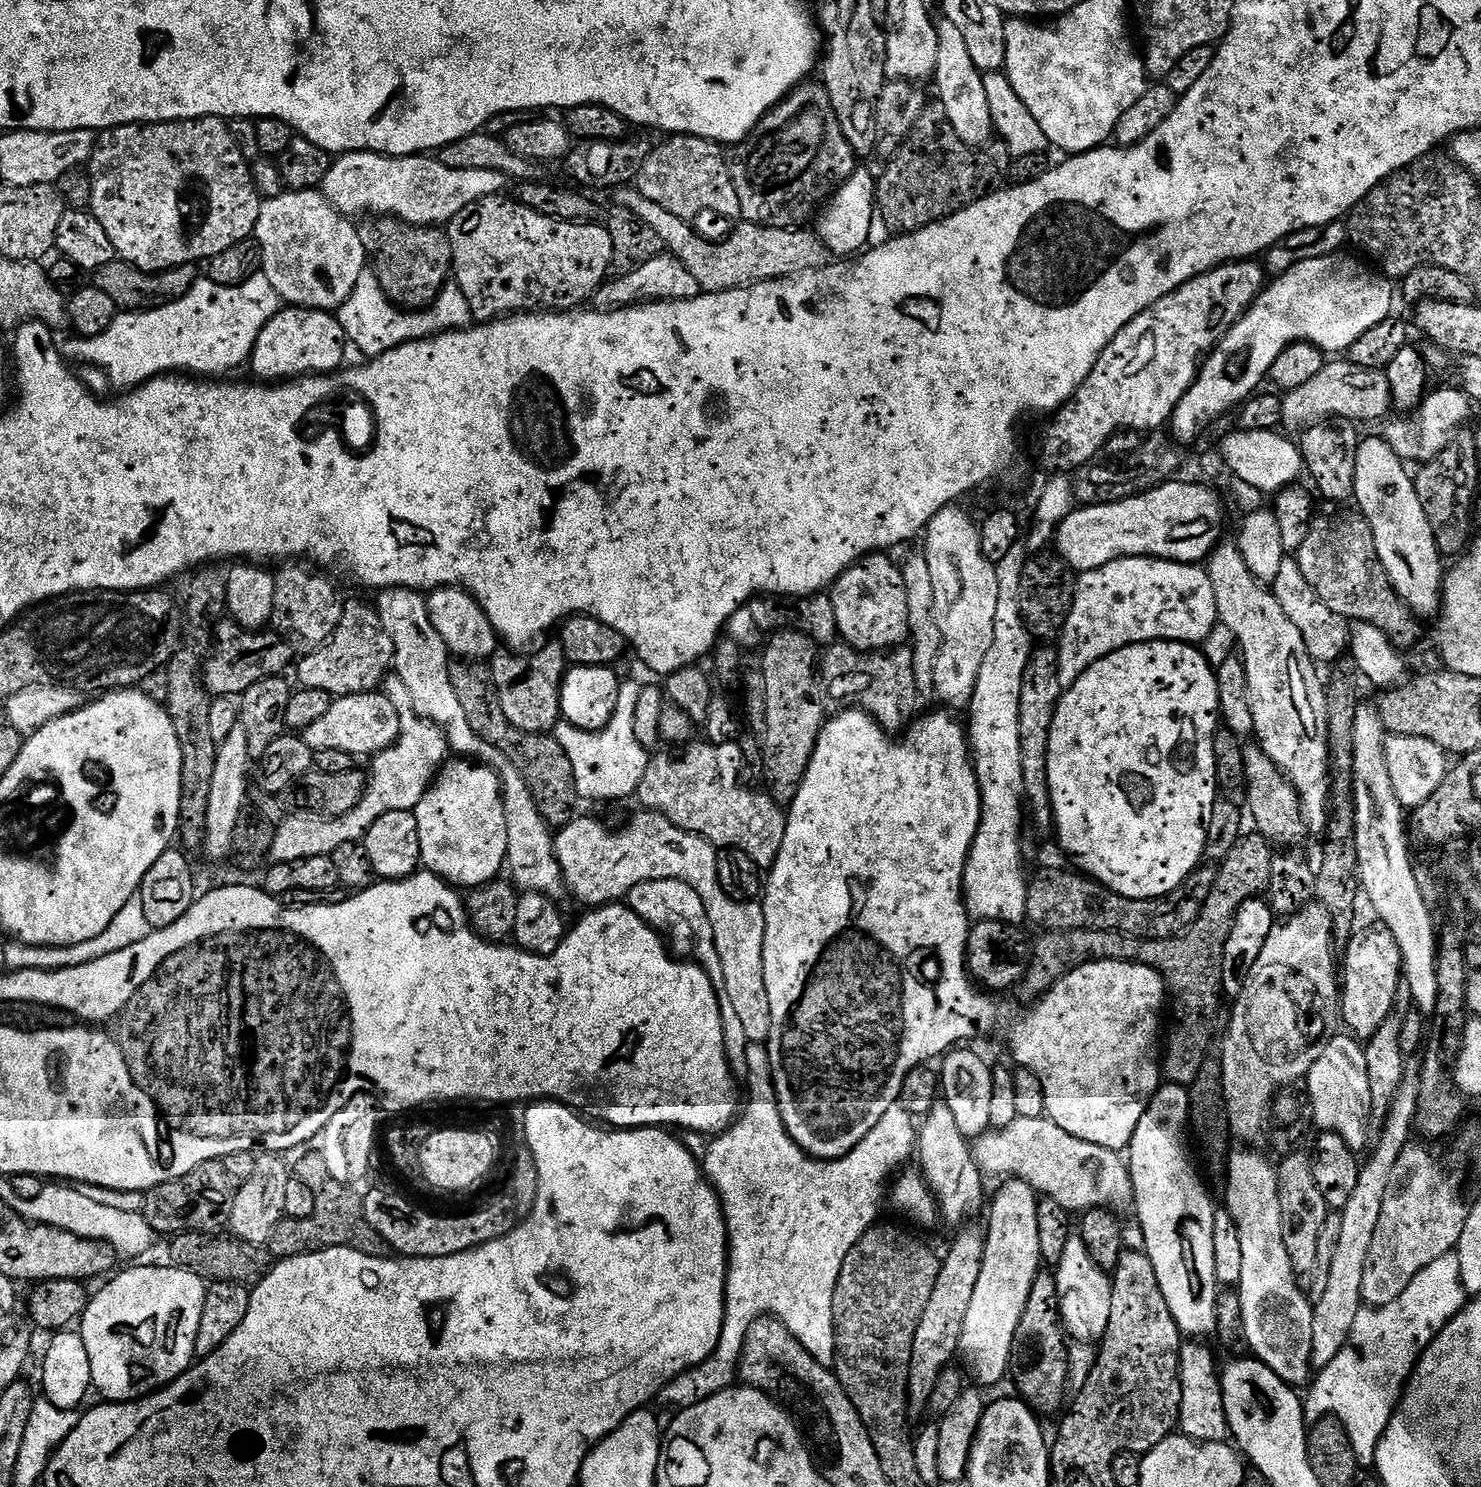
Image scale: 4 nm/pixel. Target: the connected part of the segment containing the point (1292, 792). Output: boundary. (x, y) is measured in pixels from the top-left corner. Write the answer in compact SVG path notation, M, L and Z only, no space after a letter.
M1252 744L1244 750L1244 780L1246 782L1244 806L1247 815L1249 812L1254 822L1253 829L1275 847L1300 845L1306 836L1300 808L1301 795L1259 745Z

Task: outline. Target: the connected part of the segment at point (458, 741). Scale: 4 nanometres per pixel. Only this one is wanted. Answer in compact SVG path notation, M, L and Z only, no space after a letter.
M385 588L377 596L380 597L374 600L374 607L380 613L380 624L388 634L390 648L394 653L394 672L396 668L409 698L412 699L413 710L418 715L425 716L433 725L442 726L449 749L457 757L471 758L493 769L500 778L508 831L506 868L507 871L512 871L511 883L525 893L539 892L542 896L555 897L555 892L561 891L562 877L556 861L553 833L548 833L548 828L540 817L540 808L536 805L537 797L524 781L523 774L510 763L503 752L498 751L490 742L480 739L470 726L466 710L462 710L462 702L458 702L458 694L452 685L453 673L448 672L448 647L446 642L442 642L442 634L434 630L425 593L410 588Z

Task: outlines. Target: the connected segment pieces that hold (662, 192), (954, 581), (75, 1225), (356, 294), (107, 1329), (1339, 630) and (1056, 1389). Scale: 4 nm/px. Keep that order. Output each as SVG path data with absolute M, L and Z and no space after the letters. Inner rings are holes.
M676 134L665 140L668 140L665 144L649 151L642 170L636 175L634 184L640 195L687 222L694 221L695 216L700 216L703 212L739 217L738 194L732 181L729 161L720 157L721 145L703 140L701 136L687 134Z
M948 505L938 512L936 519L929 522L924 531L926 548L924 555L932 577L934 588L934 618L940 628L941 647L937 654L934 670L935 699L940 699L945 709L967 709L975 693L979 670L983 658L994 638L994 620L998 606L998 578L995 565L985 558L981 550L980 531L969 514L959 505Z
M64 1182L45 1183L38 1198L20 1200L18 1211L25 1220L33 1224L45 1224L63 1232L82 1238L107 1244L113 1253L124 1256L144 1256L158 1240L158 1233L146 1222L143 1211L131 1213L112 1206L102 1206L88 1198L79 1187ZM121 1252L121 1253L120 1253Z
M365 270L354 286L352 296L338 309L338 319L344 328L344 335L365 352L365 357L379 358L384 352L408 344L411 340L424 340L427 336L437 336L440 332L450 332L457 328L467 328L474 317L468 299L454 282L445 283L433 304L423 310L401 310L389 300L382 290L375 271Z
M167 1267L117 1271L107 1281L109 1284L88 1301L88 1309L79 1321L78 1331L89 1354L95 1391L100 1391L105 1401L127 1402L149 1396L151 1392L157 1392L159 1388L179 1379L197 1359L196 1339L198 1326L202 1322L206 1284L198 1274L184 1268Z
M1285 556L1278 570L1278 578L1272 581L1272 593L1283 607L1290 622L1298 626L1302 633L1303 642L1306 644L1307 653L1315 663L1329 665L1338 657L1345 655L1350 644L1350 624L1344 617L1334 614L1323 603L1316 591L1306 582L1305 575L1301 572L1299 559L1294 556Z
M1040 1274L1033 1282L1029 1301L1026 1302L1025 1312L1017 1328L1010 1365L1010 1380L1016 1383L1017 1390L1021 1392L1019 1395L1028 1407L1037 1413L1052 1412L1064 1400L1064 1383L1068 1380L1068 1352L1064 1349L1064 1340L1066 1333L1061 1323L1061 1293L1057 1291L1055 1275Z

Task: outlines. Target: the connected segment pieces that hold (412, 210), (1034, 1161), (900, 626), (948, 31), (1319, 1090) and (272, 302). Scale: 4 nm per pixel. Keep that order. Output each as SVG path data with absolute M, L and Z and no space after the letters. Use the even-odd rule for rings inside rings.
M345 152L332 164L332 169L329 172L325 171L322 176L322 191L328 203L336 209L337 212L349 217L357 218L363 212L372 212L368 214L375 214L380 218L391 218L399 220L406 224L415 224L417 226L444 226L447 225L455 216L464 208L468 208L472 204L477 204L482 198L487 196L494 196L505 191L504 184L506 184L506 177L500 172L494 170L454 170L447 168L441 160L433 158L428 154L417 154L415 156L382 156L379 152Z
M1039 1116L1038 1118L1017 1118L1010 1123L1010 1126L1006 1126L1005 1129L1000 1131L989 1130L984 1135L975 1137L974 1143L971 1145L971 1151L977 1167L980 1168L985 1177L1000 1176L999 1178L1022 1180L1028 1183L1030 1187L1036 1189L1041 1197L1053 1199L1054 1202L1058 1202L1060 1206L1066 1208L1069 1213L1075 1214L1077 1212L1077 1214L1083 1214L1089 1209L1108 1209L1109 1212L1123 1214L1122 1212L1126 1211L1127 1208L1129 1211L1133 1207L1132 1180L1129 1165L1126 1163L1125 1157L1121 1153L1111 1152L1109 1148L1094 1146L1094 1142L1082 1142L1082 1138L1074 1138L1074 1134L1066 1134L1066 1130L1062 1130L1053 1120L1047 1119L1044 1116Z
M873 552L870 556L850 565L842 575L836 577L836 583L830 589L834 618L839 639L862 652L873 650L891 650L899 648L909 639L907 591L903 586L901 565L891 560L891 555L884 552Z
M946 18L938 20L938 58L936 59L933 81L936 80L938 98L944 114L950 122L949 129L959 138L961 144L969 148L985 147L994 136L995 124L990 114L989 99L986 97L983 73L976 67L966 49L966 40L962 30ZM941 20L941 21L940 21Z
M1333 1035L1320 1049L1318 1062L1308 1071L1306 1085L1316 1120L1321 1129L1337 1132L1354 1150L1368 1144L1368 1119L1372 1116L1372 1083L1368 1077L1368 1058L1359 1039L1351 1035Z
M263 274L249 275L237 286L216 284L209 278L197 280L196 285L184 296L174 302L163 304L161 308L150 308L139 312L121 311L97 336L72 338L68 344L68 352L76 360L84 364L93 364L101 368L120 390L136 390L141 384L155 380L165 374L191 374L196 378L208 378L211 372L228 372L251 357L256 347L258 334L281 311L282 301L274 286Z

